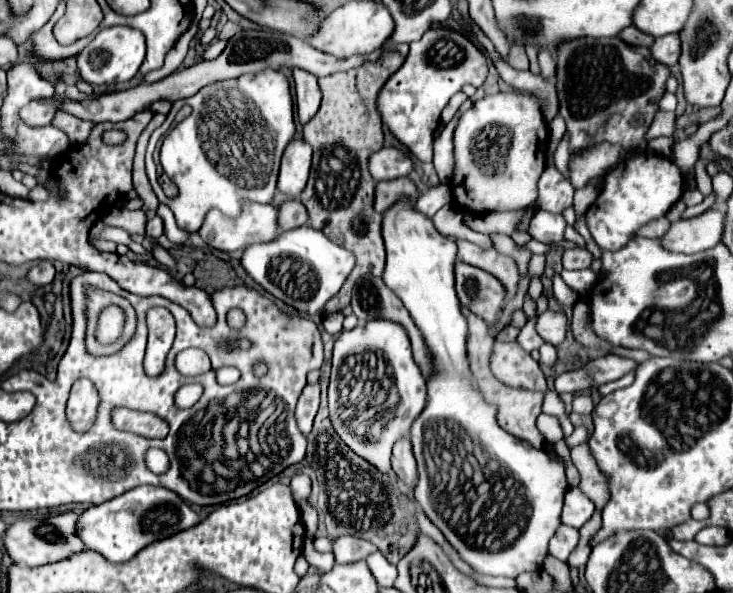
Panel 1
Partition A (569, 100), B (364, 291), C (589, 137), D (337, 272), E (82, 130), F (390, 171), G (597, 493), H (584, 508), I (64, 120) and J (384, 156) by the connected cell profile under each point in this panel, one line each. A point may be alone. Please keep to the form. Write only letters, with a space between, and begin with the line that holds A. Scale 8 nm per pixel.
A C
B
D
E I
F J
G
H

